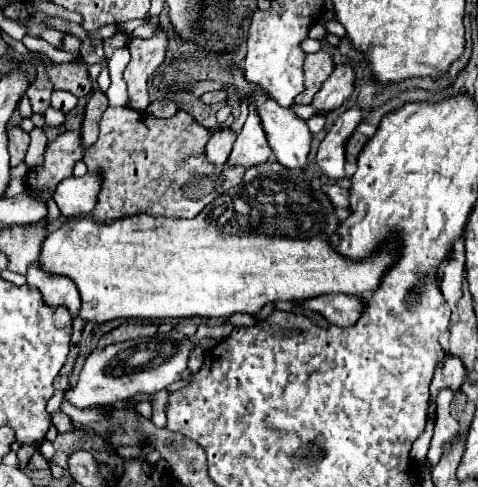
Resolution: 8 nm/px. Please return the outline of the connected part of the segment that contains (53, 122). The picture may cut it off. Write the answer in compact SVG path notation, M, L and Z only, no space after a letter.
M51 106L45 111L44 116L46 124L50 126L59 126L65 121L65 114L59 110L55 110Z

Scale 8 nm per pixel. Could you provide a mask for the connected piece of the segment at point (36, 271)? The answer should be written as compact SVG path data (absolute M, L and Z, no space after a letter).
M33 263L29 265L27 271L27 283L43 293L43 299L49 307L65 305L71 311L71 315L77 315L81 303L79 303L79 291L71 279L47 275L37 267L37 263Z

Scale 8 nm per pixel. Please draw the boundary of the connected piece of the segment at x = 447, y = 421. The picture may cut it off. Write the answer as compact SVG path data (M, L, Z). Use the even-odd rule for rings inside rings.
M442 389L437 396L437 417L435 433L431 439L431 447L427 453L429 471L435 469L435 465L441 461L445 445L451 445L459 435L459 423L450 414L450 403L453 398L450 389Z

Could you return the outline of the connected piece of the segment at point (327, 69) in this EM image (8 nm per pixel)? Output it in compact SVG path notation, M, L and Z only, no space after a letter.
M325 51L307 53L303 63L303 75L305 75L305 91L295 97L295 103L309 105L313 95L321 89L321 85L327 81L327 77L333 73L333 59Z

